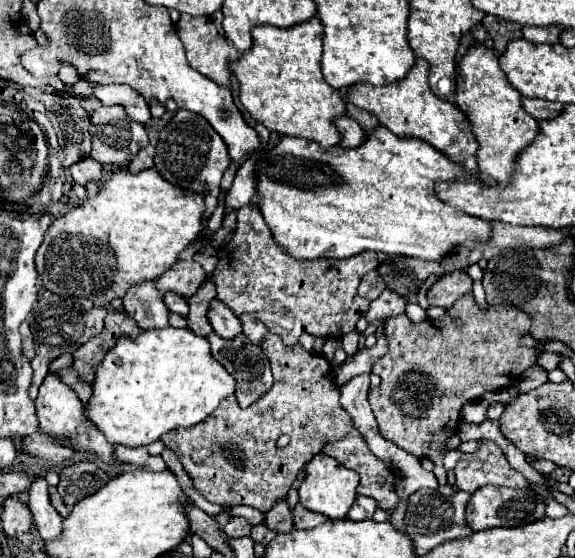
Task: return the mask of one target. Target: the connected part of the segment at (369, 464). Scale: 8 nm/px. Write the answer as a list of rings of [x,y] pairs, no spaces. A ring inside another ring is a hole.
[[[352,428],[350,434],[344,436],[342,440],[338,440],[338,442],[328,444],[326,448],[322,448],[322,452],[328,454],[328,456],[332,456],[332,458],[336,458],[342,466],[346,466],[346,468],[358,472],[358,476],[360,476],[360,486],[356,488],[358,494],[374,498],[376,504],[378,504],[378,508],[388,510],[388,512],[392,514],[392,516],[390,516],[390,524],[392,524],[396,530],[404,532],[404,512],[406,512],[406,502],[408,502],[408,500],[396,496],[396,488],[394,488],[394,472],[392,472],[382,460],[378,460],[378,458],[370,452],[368,444],[364,442],[364,438],[360,436],[360,432],[358,432],[356,428]]]

